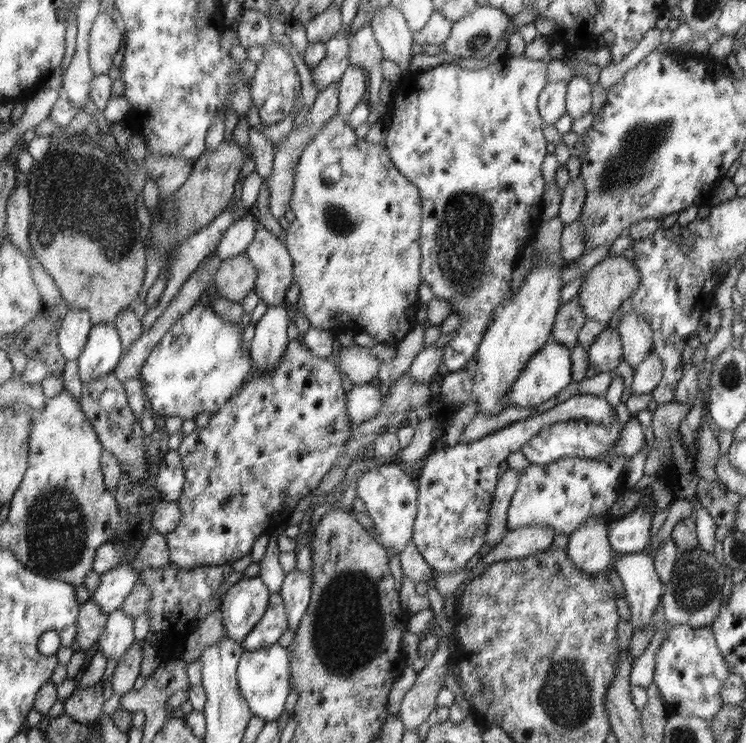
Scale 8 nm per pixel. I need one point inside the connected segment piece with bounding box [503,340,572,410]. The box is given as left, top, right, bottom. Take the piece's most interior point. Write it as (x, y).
(549, 371)

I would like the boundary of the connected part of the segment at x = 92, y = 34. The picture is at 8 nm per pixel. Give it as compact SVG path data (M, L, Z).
M98 13L89 31L89 63L94 74L108 74L113 58L123 47L124 30L108 14Z

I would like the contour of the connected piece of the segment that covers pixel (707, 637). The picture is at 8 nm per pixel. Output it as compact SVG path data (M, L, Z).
M663 622L666 629L666 640L660 644L654 666L654 681L662 700L667 704L667 714L680 713L689 717L700 717L711 722L711 718L722 709L720 689L730 672L717 645L712 626L693 627L684 624Z

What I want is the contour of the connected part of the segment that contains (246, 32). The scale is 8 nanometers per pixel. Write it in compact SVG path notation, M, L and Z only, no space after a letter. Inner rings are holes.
M243 9L242 17L236 26L237 38L245 48L255 45L266 46L271 37L271 22L258 9Z

